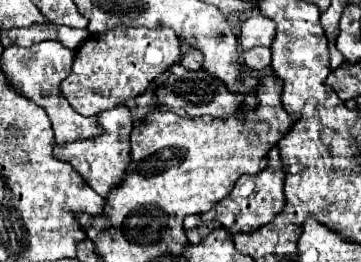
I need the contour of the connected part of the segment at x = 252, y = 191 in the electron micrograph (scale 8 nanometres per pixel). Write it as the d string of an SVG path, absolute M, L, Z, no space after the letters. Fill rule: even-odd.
M273 146L267 154L267 168L255 176L241 176L235 188L231 190L231 194L225 196L219 204L215 204L209 212L203 212L201 218L221 222L221 226L227 228L231 234L261 228L269 224L269 220L273 220L273 216L277 216L277 212L281 212L281 208L285 206L283 180L285 180L285 172L281 172L279 148Z

